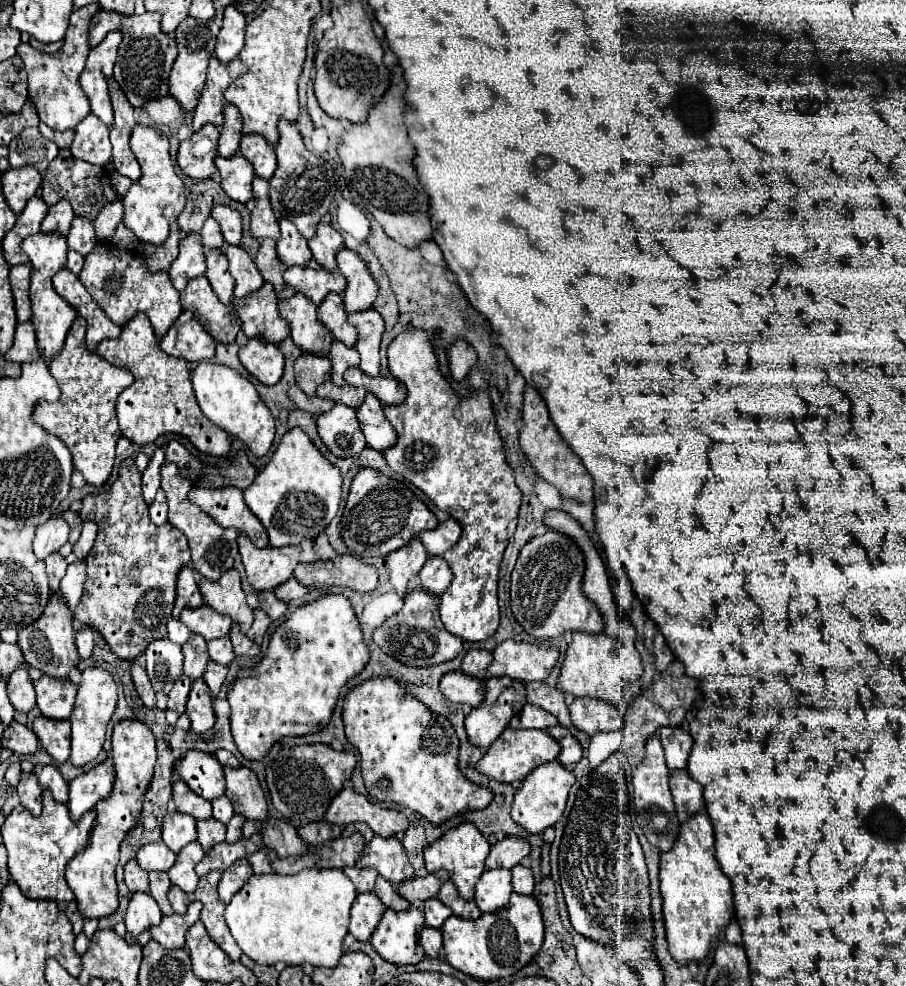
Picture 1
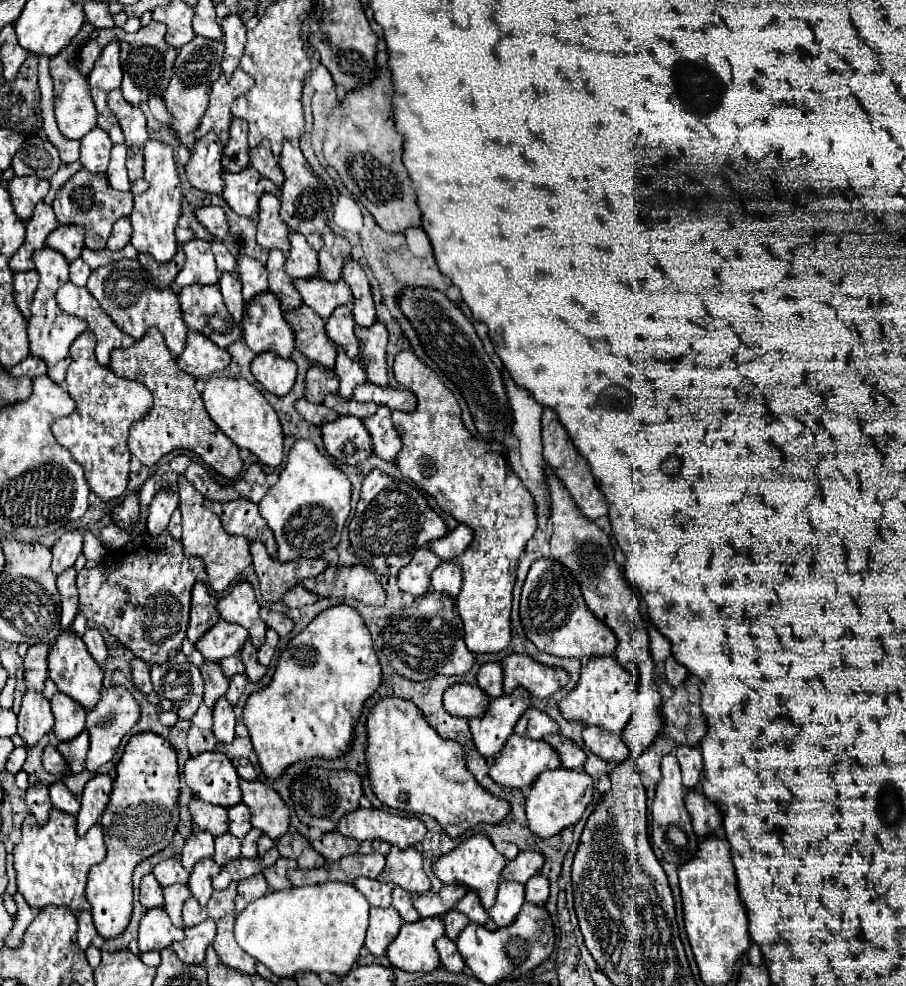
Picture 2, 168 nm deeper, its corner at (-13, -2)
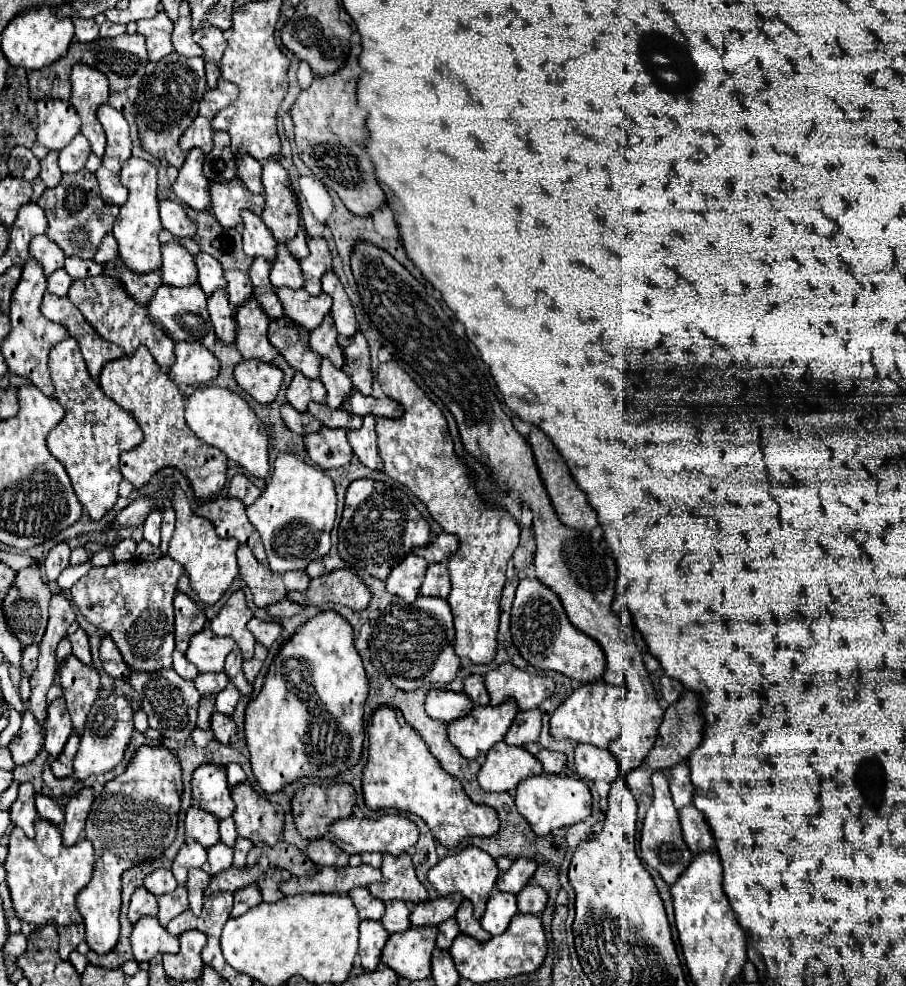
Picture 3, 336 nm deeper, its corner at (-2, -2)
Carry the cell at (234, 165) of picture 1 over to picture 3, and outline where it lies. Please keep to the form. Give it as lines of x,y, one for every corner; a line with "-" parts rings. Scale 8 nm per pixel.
239,177
225,183
211,183
211,211
225,227
237,227
241,223
241,211
251,209
261,215
265,205
263,195
255,195
245,189

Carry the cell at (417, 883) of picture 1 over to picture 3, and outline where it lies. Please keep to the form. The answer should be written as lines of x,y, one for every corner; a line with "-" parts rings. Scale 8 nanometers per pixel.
451,893
443,895
437,899
427,899
415,905
411,911
411,925
421,927
421,925
439,925
441,921
447,921
449,917
455,915
457,905
463,901
461,893

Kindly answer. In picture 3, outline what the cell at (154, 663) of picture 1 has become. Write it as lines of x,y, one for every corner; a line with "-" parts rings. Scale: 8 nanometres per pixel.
161,669
161,671
133,671
129,675
129,685
139,693
141,707
149,715
149,727
159,729
163,733
163,739
179,739
185,741
191,737
191,731
195,727
197,719
197,705
199,705
199,693
193,685
193,681
183,679
173,669

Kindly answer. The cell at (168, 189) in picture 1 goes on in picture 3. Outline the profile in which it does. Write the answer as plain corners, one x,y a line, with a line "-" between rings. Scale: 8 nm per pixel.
131,157
121,169
121,183
129,189
129,199
125,205
121,205
113,227
113,235
119,243
119,257
135,273
155,271
161,267
161,243
157,235
163,229
157,201
157,167
147,159

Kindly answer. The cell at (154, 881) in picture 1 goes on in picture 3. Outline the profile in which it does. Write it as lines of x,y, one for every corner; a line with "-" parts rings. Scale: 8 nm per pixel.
179,885
175,891
167,893
167,895
161,895
159,897
159,913
157,913
157,919
163,927
167,927
167,923
181,915
185,909
189,909
189,901
187,901
187,887
185,885

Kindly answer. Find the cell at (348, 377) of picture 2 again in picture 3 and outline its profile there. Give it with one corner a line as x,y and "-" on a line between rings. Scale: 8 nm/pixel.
323,359
319,379
327,389
327,405
331,409
339,409
345,403
345,397
349,397
353,389
353,383
349,381
347,373
343,369
337,369
329,359

